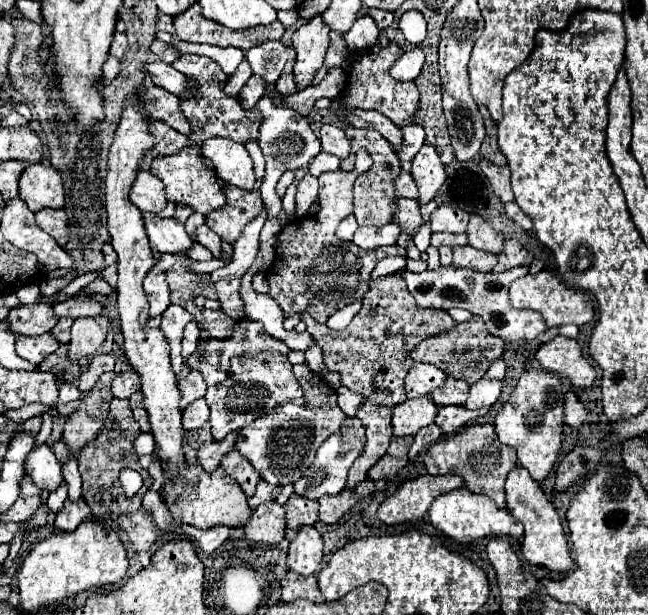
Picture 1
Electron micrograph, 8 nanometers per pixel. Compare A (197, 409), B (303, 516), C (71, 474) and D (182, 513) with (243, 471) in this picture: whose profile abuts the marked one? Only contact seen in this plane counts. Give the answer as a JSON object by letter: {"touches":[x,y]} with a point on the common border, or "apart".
{"A":"apart","B":"apart","C":"apart","D":{"touches":[234,481]}}

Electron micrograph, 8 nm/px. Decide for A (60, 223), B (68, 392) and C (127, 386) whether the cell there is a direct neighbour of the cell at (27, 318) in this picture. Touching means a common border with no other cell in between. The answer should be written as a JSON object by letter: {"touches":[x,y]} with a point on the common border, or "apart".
{"A":"apart","B":"apart","C":"apart"}

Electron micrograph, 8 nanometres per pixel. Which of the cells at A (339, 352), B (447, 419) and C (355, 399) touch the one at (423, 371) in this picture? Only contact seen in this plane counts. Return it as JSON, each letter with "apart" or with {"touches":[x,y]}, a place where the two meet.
{"A":{"touches":[404,380]},"B":"apart","C":"apart"}

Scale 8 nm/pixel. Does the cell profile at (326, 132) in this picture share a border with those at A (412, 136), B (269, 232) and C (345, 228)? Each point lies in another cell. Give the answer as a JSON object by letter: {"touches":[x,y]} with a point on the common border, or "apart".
{"A":"apart","B":{"touches":[319,142]},"C":"apart"}

